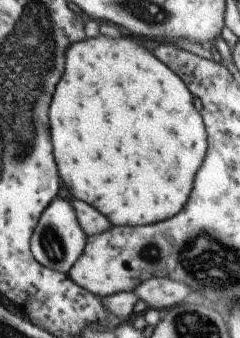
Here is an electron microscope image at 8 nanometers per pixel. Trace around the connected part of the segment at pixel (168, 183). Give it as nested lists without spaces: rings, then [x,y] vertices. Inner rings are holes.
[[[100,34],[96,39],[90,38],[80,41],[80,43],[72,43],[66,51],[66,71],[58,83],[58,89],[56,89],[52,105],[50,105],[50,131],[52,131],[52,143],[54,143],[54,157],[56,157],[58,171],[60,171],[64,185],[68,187],[68,191],[74,197],[78,197],[78,199],[86,201],[88,205],[96,207],[98,211],[102,211],[102,215],[108,217],[112,226],[144,226],[170,219],[178,211],[182,211],[182,207],[188,203],[188,197],[190,197],[190,191],[194,185],[194,177],[208,151],[206,127],[202,121],[202,114],[198,113],[194,107],[195,97],[192,92],[173,70],[166,67],[166,64],[162,63],[152,51],[146,51],[146,49],[148,48],[140,45],[138,40],[129,34],[120,35],[120,39]]]

